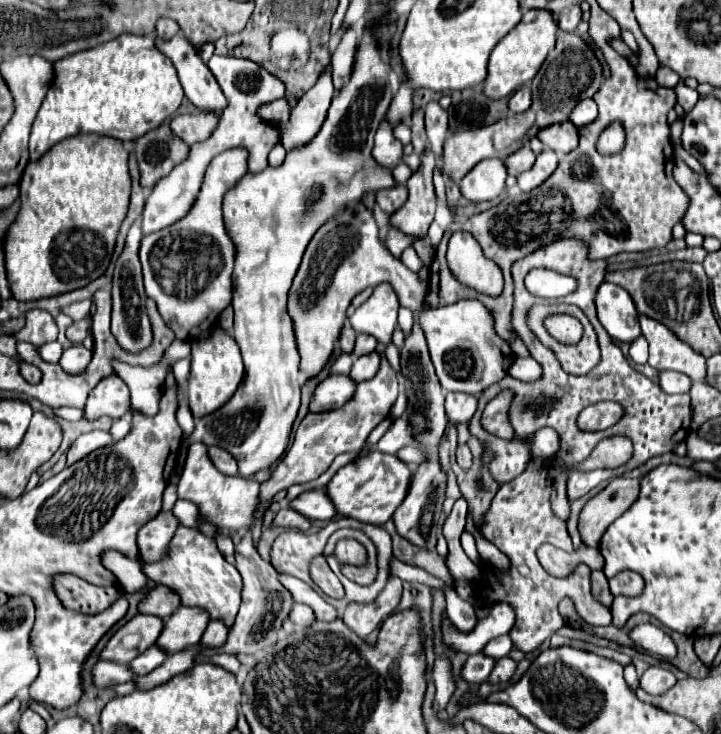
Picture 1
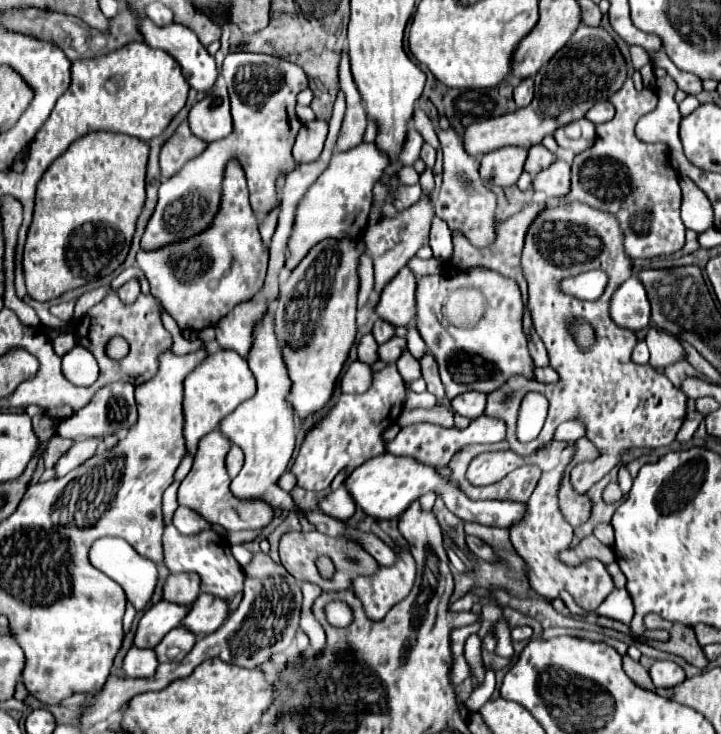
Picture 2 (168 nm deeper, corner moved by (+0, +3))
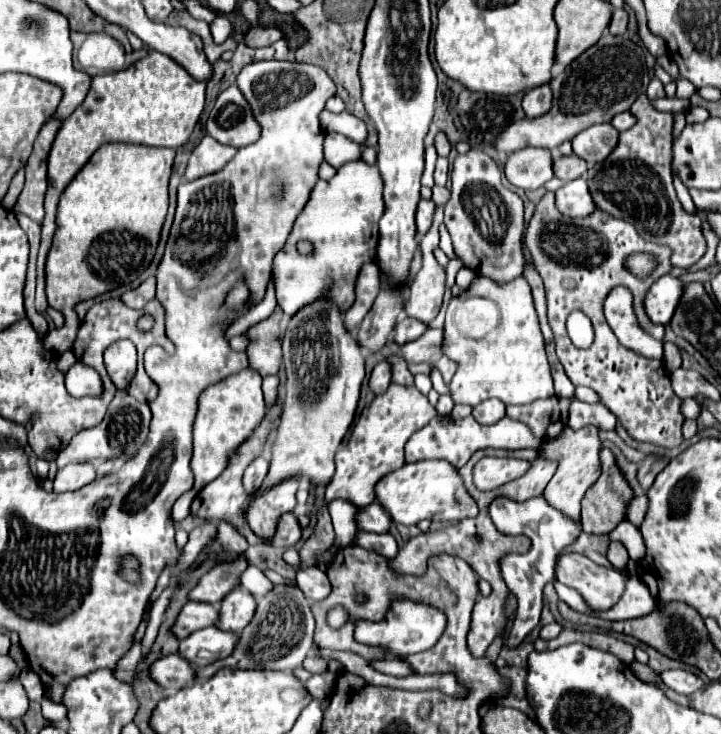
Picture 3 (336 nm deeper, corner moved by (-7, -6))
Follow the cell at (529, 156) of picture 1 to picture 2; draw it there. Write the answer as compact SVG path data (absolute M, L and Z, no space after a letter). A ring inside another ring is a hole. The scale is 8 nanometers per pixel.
M537 144L529 150L529 156L527 156L527 162L525 162L525 170L529 174L537 174L541 172L543 168L547 168L549 164L553 164L557 160L557 154L555 152L549 152L543 144Z

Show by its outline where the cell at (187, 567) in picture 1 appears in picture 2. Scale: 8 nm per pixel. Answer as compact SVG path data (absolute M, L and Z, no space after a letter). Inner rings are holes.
M165 526L163 532L163 550L165 550L165 566L171 572L197 572L201 576L201 592L231 600L237 592L243 590L243 568L233 558L229 542L221 538L215 530L205 530L193 536L183 536L175 526Z

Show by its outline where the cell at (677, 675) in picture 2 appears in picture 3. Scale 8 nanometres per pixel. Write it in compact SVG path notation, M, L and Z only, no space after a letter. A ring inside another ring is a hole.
M682 668L666 670L660 673L660 677L670 689L674 689L680 695L690 695L704 684L701 678Z

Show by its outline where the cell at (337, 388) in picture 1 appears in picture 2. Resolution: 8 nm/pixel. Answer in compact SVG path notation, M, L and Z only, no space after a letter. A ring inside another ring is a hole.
M353 362L347 370L347 374L341 378L341 390L343 392L353 392L353 394L363 394L371 386L373 380L373 368L363 362Z

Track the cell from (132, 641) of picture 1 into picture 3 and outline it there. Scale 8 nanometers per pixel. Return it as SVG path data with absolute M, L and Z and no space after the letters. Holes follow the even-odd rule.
M186 603L180 611L180 615L176 617L176 623L172 625L172 635L176 639L186 639L190 633L210 627L216 623L218 617L218 609L210 603Z

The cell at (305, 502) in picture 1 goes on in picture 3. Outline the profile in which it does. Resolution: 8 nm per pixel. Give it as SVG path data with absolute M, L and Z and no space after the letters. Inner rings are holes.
M372 503L368 507L362 507L356 511L356 527L362 531L372 531L372 533L386 533L390 527L390 517L388 513L378 505Z

